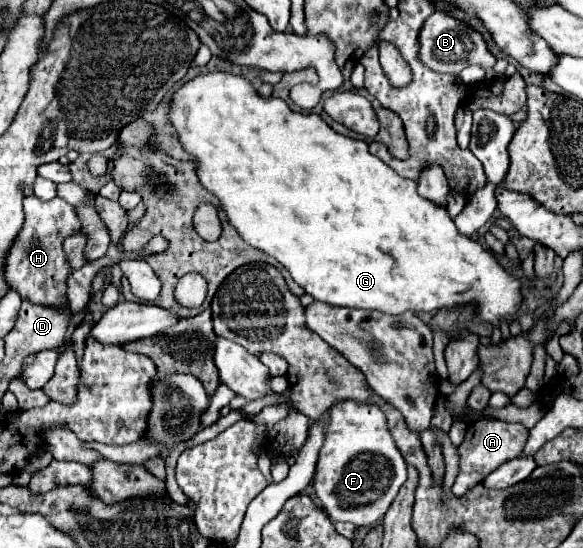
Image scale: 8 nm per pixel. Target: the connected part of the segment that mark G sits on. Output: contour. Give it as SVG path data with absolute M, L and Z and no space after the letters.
M214 70L214 72L194 76L192 80L184 82L174 92L174 96L172 96L170 104L168 104L168 120L174 126L174 130L178 134L178 140L182 142L182 148L186 152L190 152L190 156L194 158L192 162L196 166L198 180L202 180L202 186L220 200L220 208L226 212L226 218L228 218L230 226L234 226L234 230L240 234L240 238L244 242L248 242L250 246L274 256L282 266L286 266L286 270L290 272L294 282L298 286L302 286L314 300L334 304L334 306L346 306L346 308L382 310L386 314L402 314L406 310L432 312L432 310L438 310L438 308L450 308L450 306L456 306L456 304L476 302L482 320L488 320L492 326L498 326L500 318L504 318L506 322L516 318L516 310L518 310L518 304L522 300L522 296L520 296L520 280L510 276L496 262L494 254L484 250L478 242L474 242L474 240L470 240L466 236L460 236L454 222L448 218L448 212L444 208L432 204L430 200L422 198L416 192L416 182L414 180L398 176L388 164L384 164L380 158L372 156L368 152L368 144L364 140L342 136L342 134L334 132L324 122L324 118L320 114L316 114L316 112L312 112L312 114L294 112L294 110L290 110L290 106L286 106L286 102L282 102L282 98L264 98L264 96L260 96L254 90L252 82L246 80L244 76Z

